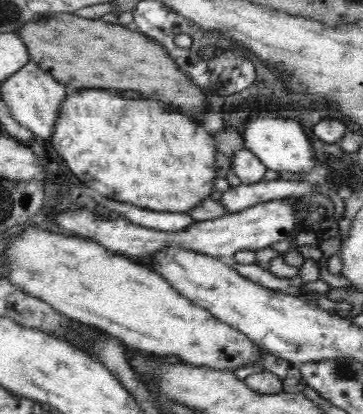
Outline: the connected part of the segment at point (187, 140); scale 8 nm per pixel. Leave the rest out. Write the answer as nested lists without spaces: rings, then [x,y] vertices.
[[[107,90],[73,92],[67,100],[62,100],[62,106],[49,137],[51,146],[67,162],[69,170],[101,196],[113,196],[117,202],[133,202],[142,209],[187,213],[214,191],[216,144],[212,134],[201,124],[191,122],[191,118],[165,112],[155,102],[127,100]]]

